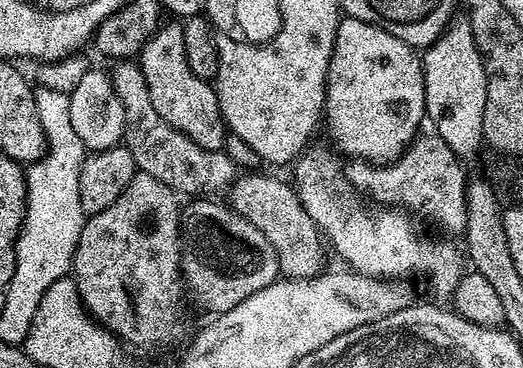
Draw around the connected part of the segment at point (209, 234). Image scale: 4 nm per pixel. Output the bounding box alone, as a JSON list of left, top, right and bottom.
[181,200,279,316]

